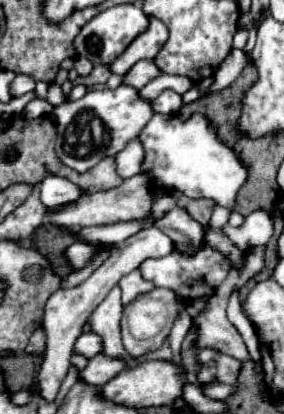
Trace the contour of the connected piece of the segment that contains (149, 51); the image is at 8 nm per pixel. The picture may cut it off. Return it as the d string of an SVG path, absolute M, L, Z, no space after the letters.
M149 16L149 28L143 32L143 34L139 34L127 48L125 48L125 52L119 56L119 58L115 58L111 64L109 64L109 70L113 72L113 74L127 74L127 70L135 64L135 62L139 62L139 60L153 60L155 58L155 54L163 48L163 44L167 42L167 38L169 38L169 34L167 34L167 26L159 20L159 18L155 18L155 16Z

